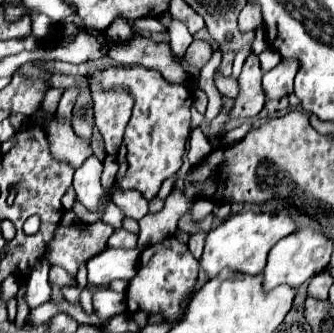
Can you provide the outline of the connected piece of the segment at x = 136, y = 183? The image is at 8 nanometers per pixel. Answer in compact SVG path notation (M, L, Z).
M140 65L108 67L104 71L96 71L88 75L86 79L88 83L98 81L104 87L120 85L134 95L136 105L124 133L124 145L128 151L126 153L128 169L116 175L116 187L124 191L136 189L142 193L144 199L152 201L158 195L162 181L172 177L182 165L186 141L192 135L192 125L190 125L192 91L188 89L188 85L170 85L162 79L162 75L158 75L158 71L150 71Z

